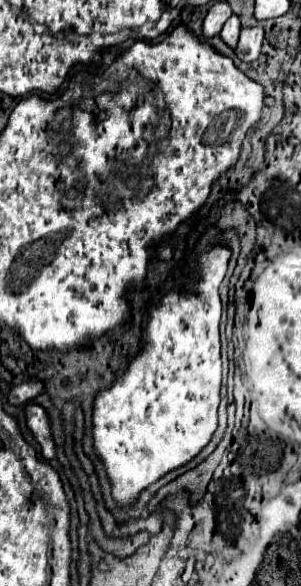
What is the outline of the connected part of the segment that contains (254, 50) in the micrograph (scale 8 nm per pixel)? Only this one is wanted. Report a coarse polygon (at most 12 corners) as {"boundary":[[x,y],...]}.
{"boundary":[[241,29],[235,55],[251,63],[259,57],[263,29]]}

